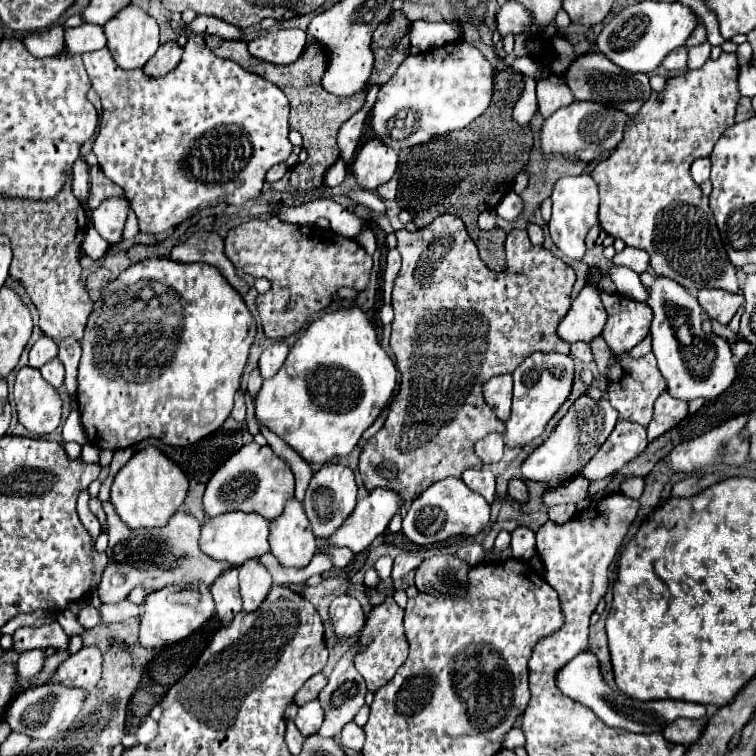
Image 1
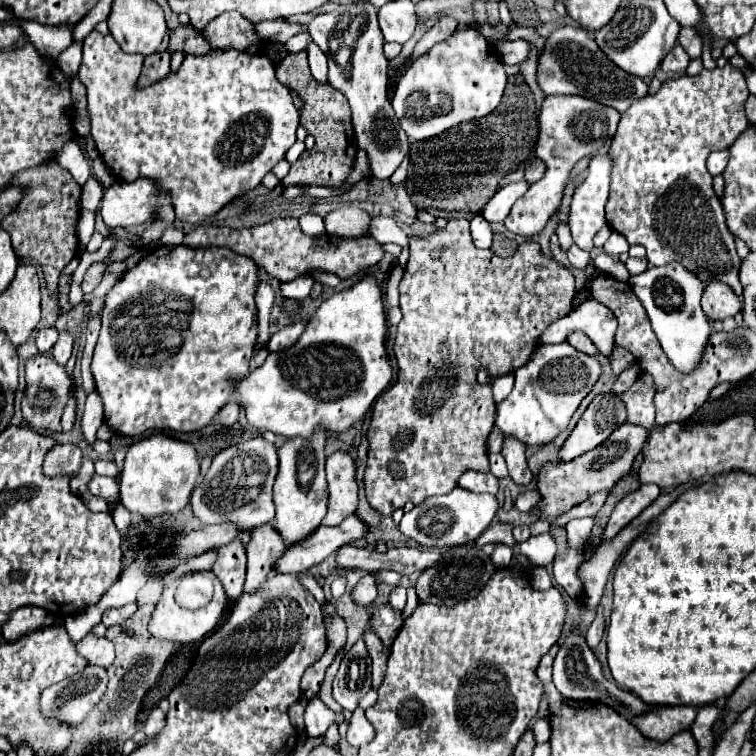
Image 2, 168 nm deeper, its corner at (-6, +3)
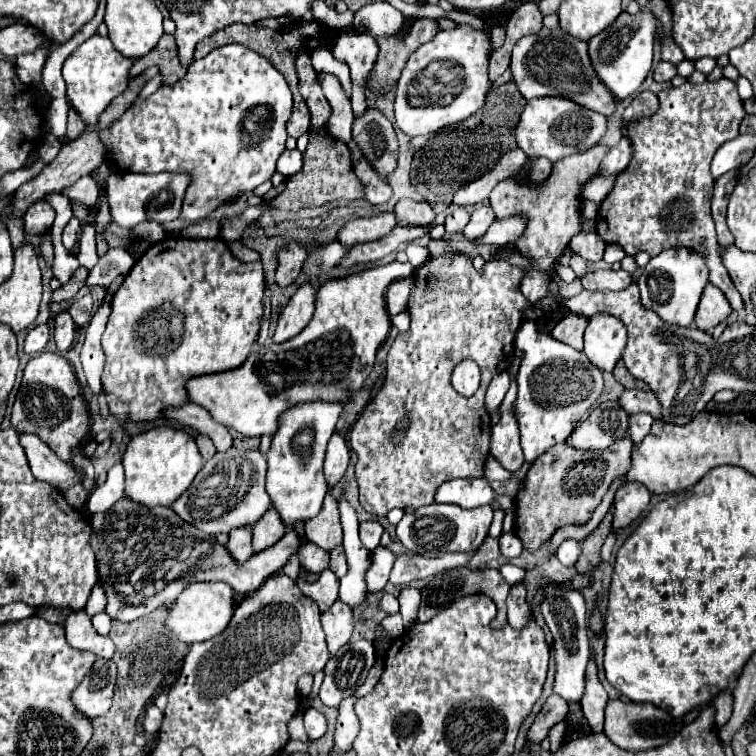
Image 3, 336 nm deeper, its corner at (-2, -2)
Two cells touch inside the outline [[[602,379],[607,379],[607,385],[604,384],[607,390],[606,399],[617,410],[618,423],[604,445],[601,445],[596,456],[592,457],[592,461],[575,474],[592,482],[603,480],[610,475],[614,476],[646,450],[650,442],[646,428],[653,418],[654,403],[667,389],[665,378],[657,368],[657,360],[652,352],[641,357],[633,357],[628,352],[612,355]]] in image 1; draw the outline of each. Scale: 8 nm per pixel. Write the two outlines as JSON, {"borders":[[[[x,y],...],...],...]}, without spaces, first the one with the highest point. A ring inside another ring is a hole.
{"borders":[[[[628,352],[614,354],[609,358],[602,379],[607,379],[607,385],[604,384],[607,390],[606,399],[617,410],[618,420],[633,421],[647,428],[653,418],[656,399],[667,389],[665,378],[657,368],[654,353],[649,352],[641,357],[633,357]]],[[[618,420],[596,456],[582,470],[576,472],[575,476],[592,482],[614,476],[632,459],[638,458],[649,442],[645,427],[633,421]]]]}

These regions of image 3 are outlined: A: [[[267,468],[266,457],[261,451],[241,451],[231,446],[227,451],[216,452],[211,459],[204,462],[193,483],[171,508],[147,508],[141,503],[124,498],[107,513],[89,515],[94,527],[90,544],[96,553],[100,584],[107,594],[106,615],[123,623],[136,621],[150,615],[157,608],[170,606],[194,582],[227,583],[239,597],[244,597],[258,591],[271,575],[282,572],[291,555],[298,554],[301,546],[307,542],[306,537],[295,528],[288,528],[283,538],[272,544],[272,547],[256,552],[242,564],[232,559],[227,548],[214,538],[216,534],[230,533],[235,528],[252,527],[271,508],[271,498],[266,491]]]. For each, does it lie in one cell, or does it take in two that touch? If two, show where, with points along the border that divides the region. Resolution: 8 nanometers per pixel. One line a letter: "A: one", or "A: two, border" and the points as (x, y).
A: two, border (169, 508), (172, 508), (192, 525), (213, 536)

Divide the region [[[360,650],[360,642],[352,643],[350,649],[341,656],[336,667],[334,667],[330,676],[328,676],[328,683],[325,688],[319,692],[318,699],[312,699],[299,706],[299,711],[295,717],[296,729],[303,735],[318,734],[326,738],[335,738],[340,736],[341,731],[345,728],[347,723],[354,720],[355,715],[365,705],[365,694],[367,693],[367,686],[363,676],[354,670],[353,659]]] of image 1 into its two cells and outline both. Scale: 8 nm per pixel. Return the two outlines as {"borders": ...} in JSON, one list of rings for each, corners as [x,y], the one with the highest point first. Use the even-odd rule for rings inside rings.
{"borders":[[[[360,642],[352,643],[350,649],[341,656],[336,667],[334,667],[330,676],[328,676],[328,683],[325,688],[319,692],[318,701],[324,711],[324,721],[321,724],[318,735],[326,738],[335,738],[340,736],[341,731],[345,728],[347,723],[354,720],[355,715],[365,705],[365,694],[367,693],[367,686],[363,676],[354,670],[353,659],[360,650]]],[[[312,699],[304,705],[300,705],[298,710],[294,720],[296,729],[305,738],[318,734],[324,721],[324,711],[318,699]]]]}

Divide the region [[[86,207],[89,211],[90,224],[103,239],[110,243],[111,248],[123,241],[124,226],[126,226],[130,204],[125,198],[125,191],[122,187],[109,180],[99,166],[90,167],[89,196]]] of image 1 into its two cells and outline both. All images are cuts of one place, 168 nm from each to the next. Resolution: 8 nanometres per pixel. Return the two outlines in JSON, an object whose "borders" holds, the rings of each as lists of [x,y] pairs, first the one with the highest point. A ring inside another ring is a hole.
{"borders":[[[[91,166],[89,196],[88,201],[86,201],[87,211],[94,210],[99,204],[111,197],[125,198],[125,191],[123,191],[122,187],[109,180],[99,166]]],[[[111,197],[89,211],[90,224],[110,243],[111,248],[123,241],[128,209],[130,209],[128,199]]]]}

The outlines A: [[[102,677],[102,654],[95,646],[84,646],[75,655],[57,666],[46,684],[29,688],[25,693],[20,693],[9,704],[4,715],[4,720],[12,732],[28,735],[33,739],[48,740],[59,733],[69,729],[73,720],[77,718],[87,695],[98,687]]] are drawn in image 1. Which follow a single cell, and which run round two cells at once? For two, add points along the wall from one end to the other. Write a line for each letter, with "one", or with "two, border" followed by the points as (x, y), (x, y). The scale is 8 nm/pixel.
A: two, border (46, 684), (59, 683), (66, 687), (79, 687), (87, 694)

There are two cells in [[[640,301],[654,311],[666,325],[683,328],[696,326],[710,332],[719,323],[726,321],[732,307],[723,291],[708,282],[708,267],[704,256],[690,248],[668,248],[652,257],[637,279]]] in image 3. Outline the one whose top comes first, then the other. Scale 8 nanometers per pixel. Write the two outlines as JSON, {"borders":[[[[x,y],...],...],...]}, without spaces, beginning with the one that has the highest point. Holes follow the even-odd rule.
{"borders":[[[[668,248],[652,257],[637,279],[640,301],[654,311],[666,325],[689,328],[694,324],[699,300],[708,283],[708,267],[704,256],[690,248]]],[[[708,282],[699,300],[693,325],[703,329],[702,331],[710,332],[719,323],[726,321],[730,313],[732,307],[723,291]]]]}

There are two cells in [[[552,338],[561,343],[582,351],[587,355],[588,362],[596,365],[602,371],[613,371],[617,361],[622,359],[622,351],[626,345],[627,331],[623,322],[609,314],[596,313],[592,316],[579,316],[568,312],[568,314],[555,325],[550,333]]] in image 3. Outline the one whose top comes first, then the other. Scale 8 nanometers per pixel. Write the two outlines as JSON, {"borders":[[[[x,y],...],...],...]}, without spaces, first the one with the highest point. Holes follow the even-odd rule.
{"borders":[[[[568,314],[555,325],[551,331],[552,338],[557,339],[561,343],[573,347],[577,351],[582,351],[584,348],[584,331],[588,325],[586,316]]],[[[596,313],[588,316],[588,325],[584,331],[584,348],[588,362],[602,371],[613,371],[617,361],[622,359],[626,345],[627,331],[623,322],[609,314]]]]}

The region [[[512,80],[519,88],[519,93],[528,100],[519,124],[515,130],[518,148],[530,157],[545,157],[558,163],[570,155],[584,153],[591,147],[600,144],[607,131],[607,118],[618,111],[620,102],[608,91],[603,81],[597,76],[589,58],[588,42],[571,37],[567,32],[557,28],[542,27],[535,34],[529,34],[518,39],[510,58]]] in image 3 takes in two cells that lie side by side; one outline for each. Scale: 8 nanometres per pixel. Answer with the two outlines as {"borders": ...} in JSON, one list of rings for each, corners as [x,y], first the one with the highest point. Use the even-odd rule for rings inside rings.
{"borders":[[[[543,26],[535,34],[519,38],[511,54],[510,70],[512,80],[525,100],[545,96],[563,97],[608,118],[618,111],[621,104],[592,67],[588,42],[571,37],[560,27]]],[[[563,97],[533,98],[528,100],[527,106],[520,115],[515,130],[516,143],[526,155],[545,157],[555,164],[570,155],[584,153],[600,144],[601,138],[607,131],[607,118],[599,112],[583,108],[578,103]]]]}

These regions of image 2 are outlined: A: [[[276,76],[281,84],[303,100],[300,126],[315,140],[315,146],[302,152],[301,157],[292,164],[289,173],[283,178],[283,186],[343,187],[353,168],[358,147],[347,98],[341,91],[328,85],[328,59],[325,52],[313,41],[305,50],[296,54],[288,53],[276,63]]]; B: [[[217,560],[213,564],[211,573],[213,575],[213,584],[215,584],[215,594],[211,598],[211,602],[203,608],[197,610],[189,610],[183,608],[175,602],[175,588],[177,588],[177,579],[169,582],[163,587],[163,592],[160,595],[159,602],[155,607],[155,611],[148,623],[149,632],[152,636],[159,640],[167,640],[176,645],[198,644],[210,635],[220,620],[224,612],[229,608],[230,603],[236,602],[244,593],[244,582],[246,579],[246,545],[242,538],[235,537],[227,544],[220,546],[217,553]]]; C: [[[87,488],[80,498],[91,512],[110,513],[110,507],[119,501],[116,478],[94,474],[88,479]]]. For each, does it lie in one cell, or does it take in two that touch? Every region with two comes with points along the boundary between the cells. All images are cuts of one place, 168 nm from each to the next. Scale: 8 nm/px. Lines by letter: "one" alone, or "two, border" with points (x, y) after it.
A: two, border (306, 49), (311, 75), (317, 81), (327, 84)
B: two, border (214, 574), (225, 590), (229, 603)
C: two, border (87, 491), (100, 496), (110, 506)

